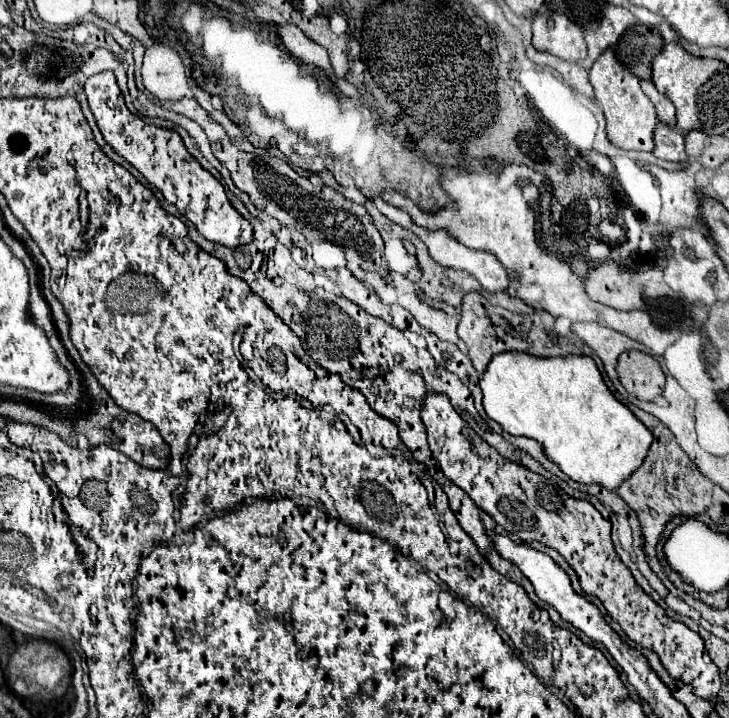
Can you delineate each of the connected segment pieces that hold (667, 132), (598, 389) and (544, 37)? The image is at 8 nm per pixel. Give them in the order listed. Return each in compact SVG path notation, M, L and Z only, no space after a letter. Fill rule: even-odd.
M659 122L653 134L653 154L657 158L669 160L669 162L685 162L687 160L687 152L685 152L685 142L683 142L683 134L677 132L675 128Z
M503 352L489 362L479 386L483 390L483 406L489 418L499 422L509 434L527 436L543 444L545 454L557 462L569 478L581 484L599 484L609 490L619 488L623 480L643 464L653 442L651 430L625 404L615 400L591 356L537 358L527 352Z
M551 10L533 16L533 46L569 62L577 62L587 54L583 30L567 16Z

